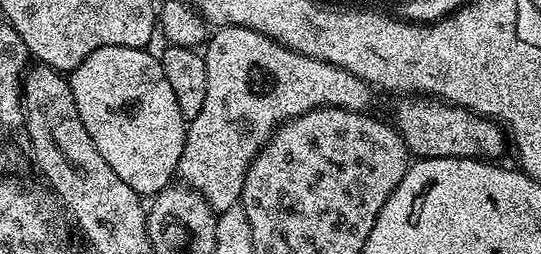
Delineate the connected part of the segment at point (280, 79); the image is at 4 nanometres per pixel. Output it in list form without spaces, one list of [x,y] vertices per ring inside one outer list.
[[[243,26],[216,27],[210,33],[202,57],[207,79],[205,102],[201,106],[201,114],[187,124],[177,176],[186,187],[197,190],[197,194],[203,196],[217,214],[236,207],[242,201],[245,174],[253,158],[264,148],[280,124],[305,114],[311,108],[344,108],[354,112],[367,112],[370,109],[372,85],[349,74],[349,70],[297,54],[273,38],[257,34],[257,30]]]

